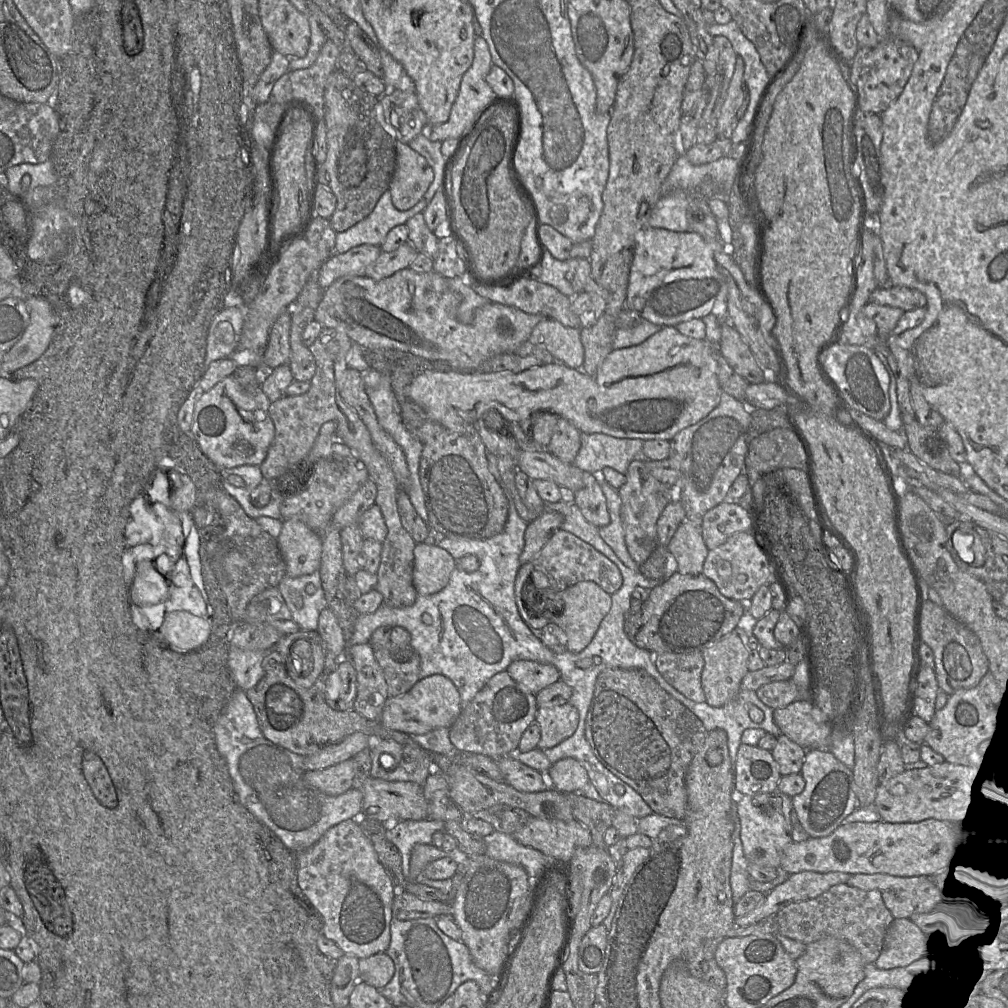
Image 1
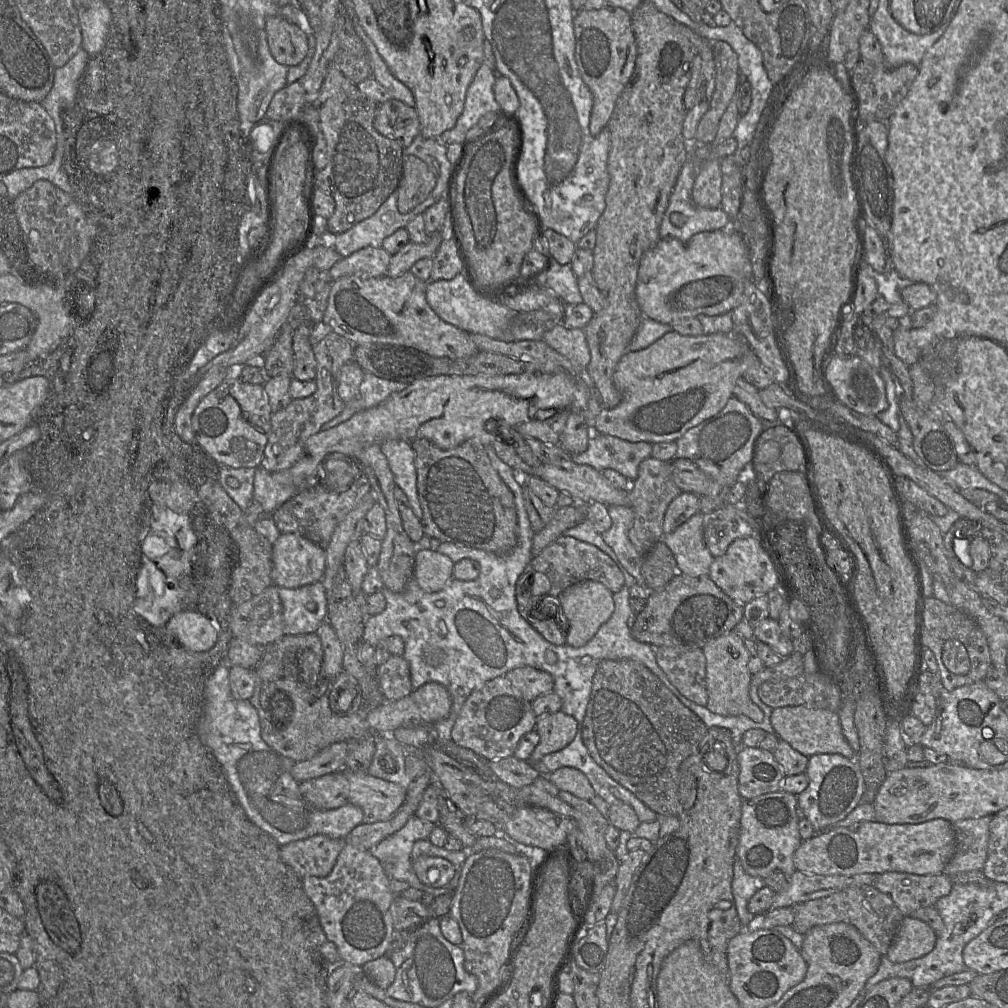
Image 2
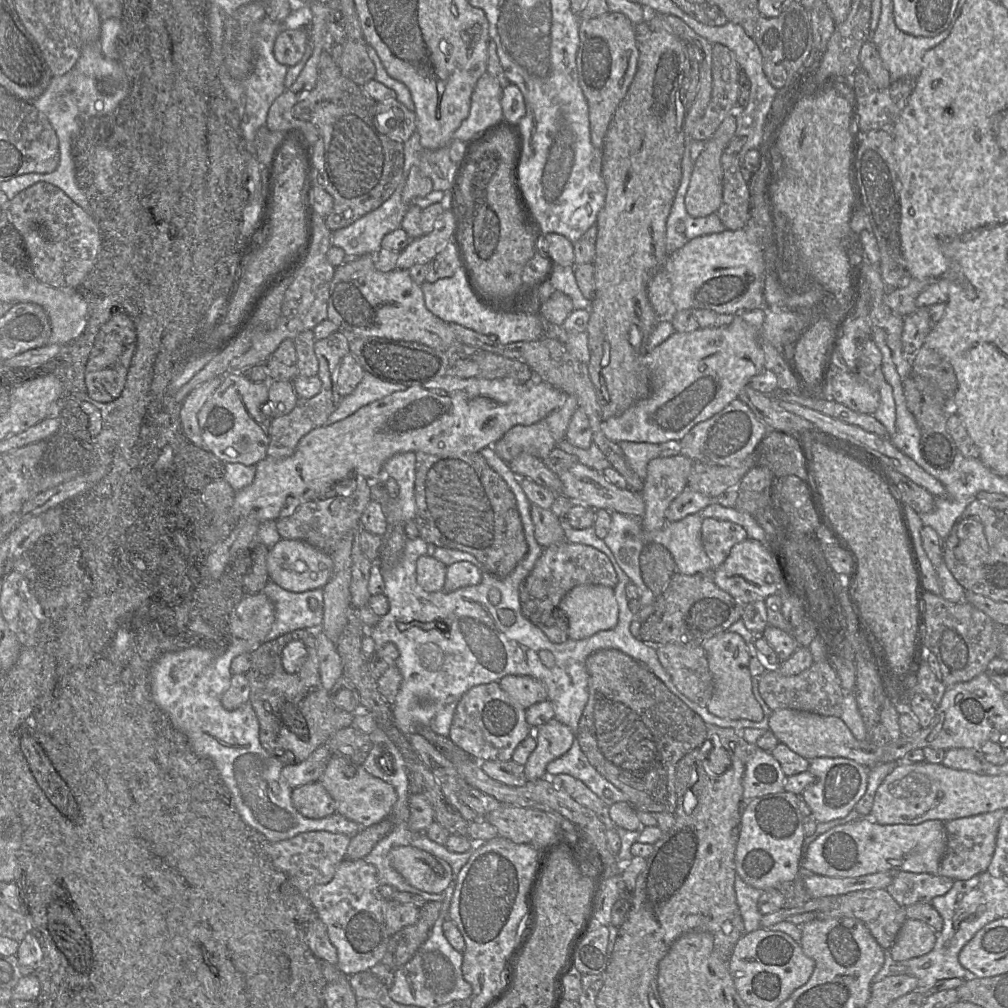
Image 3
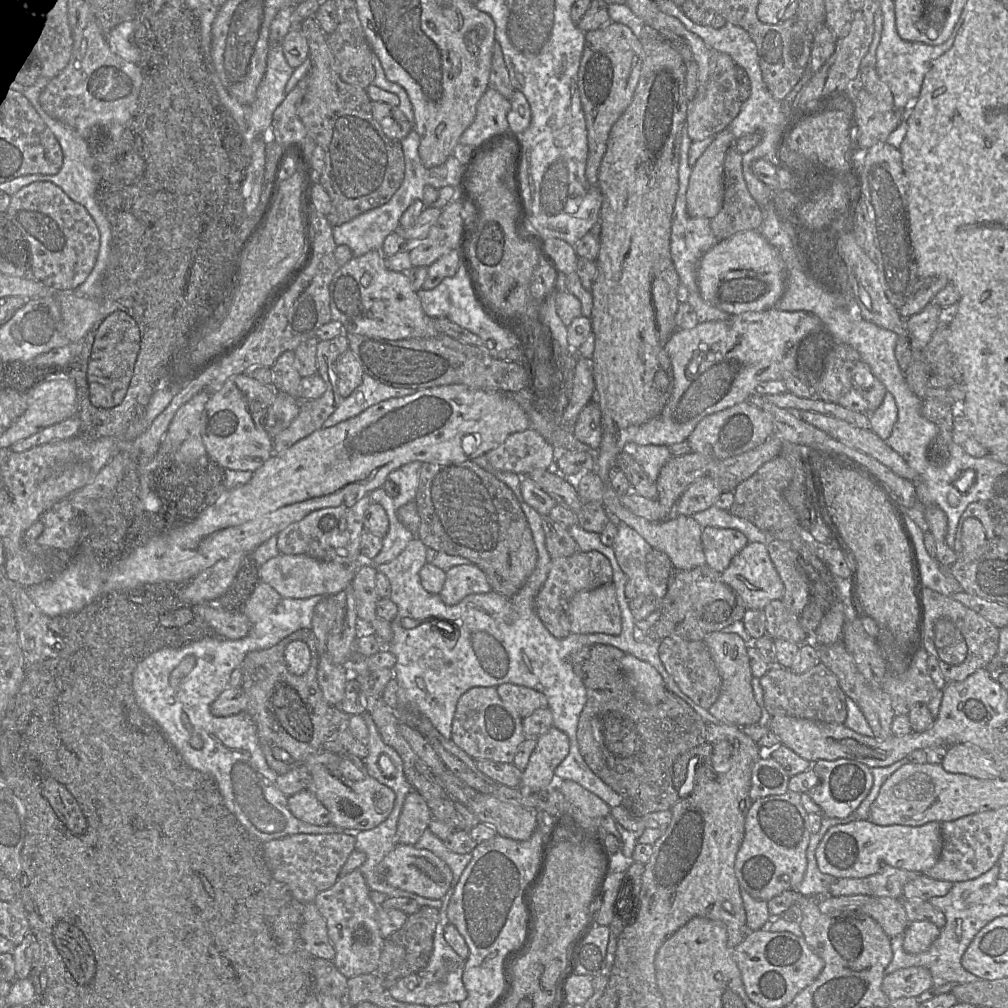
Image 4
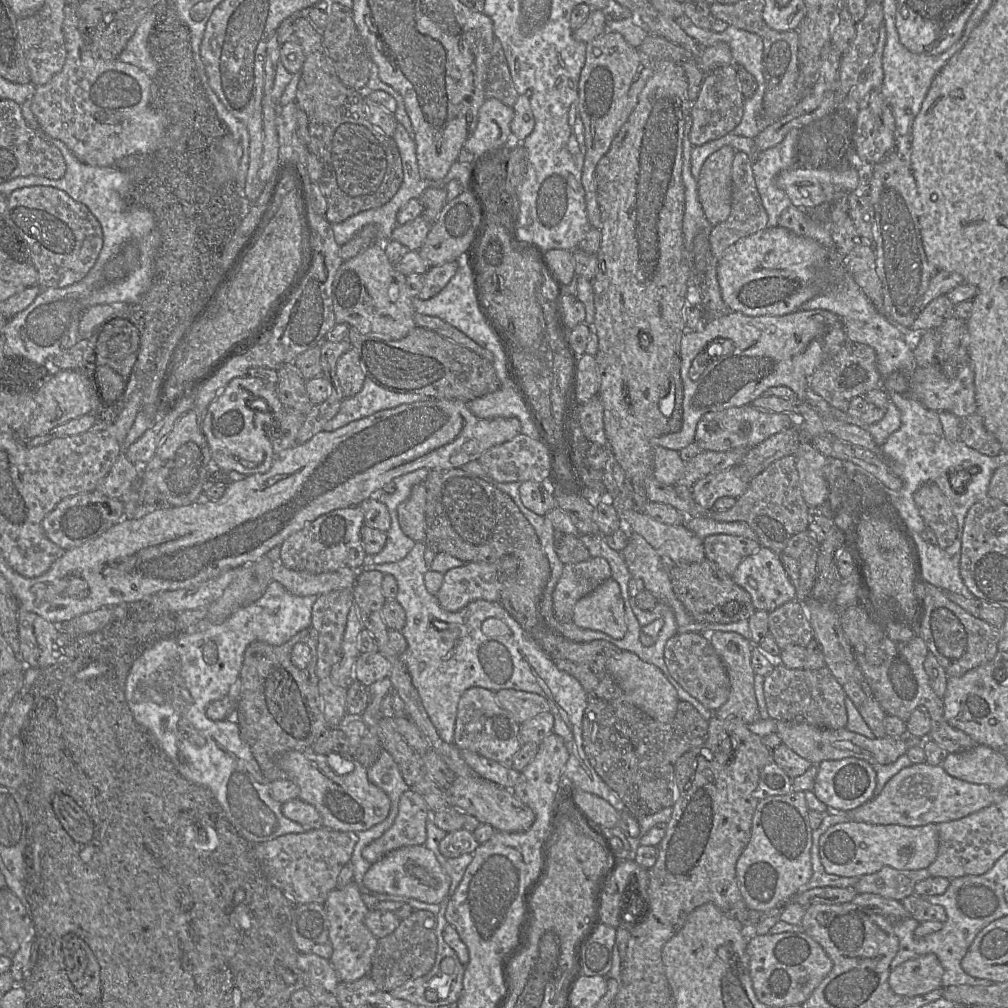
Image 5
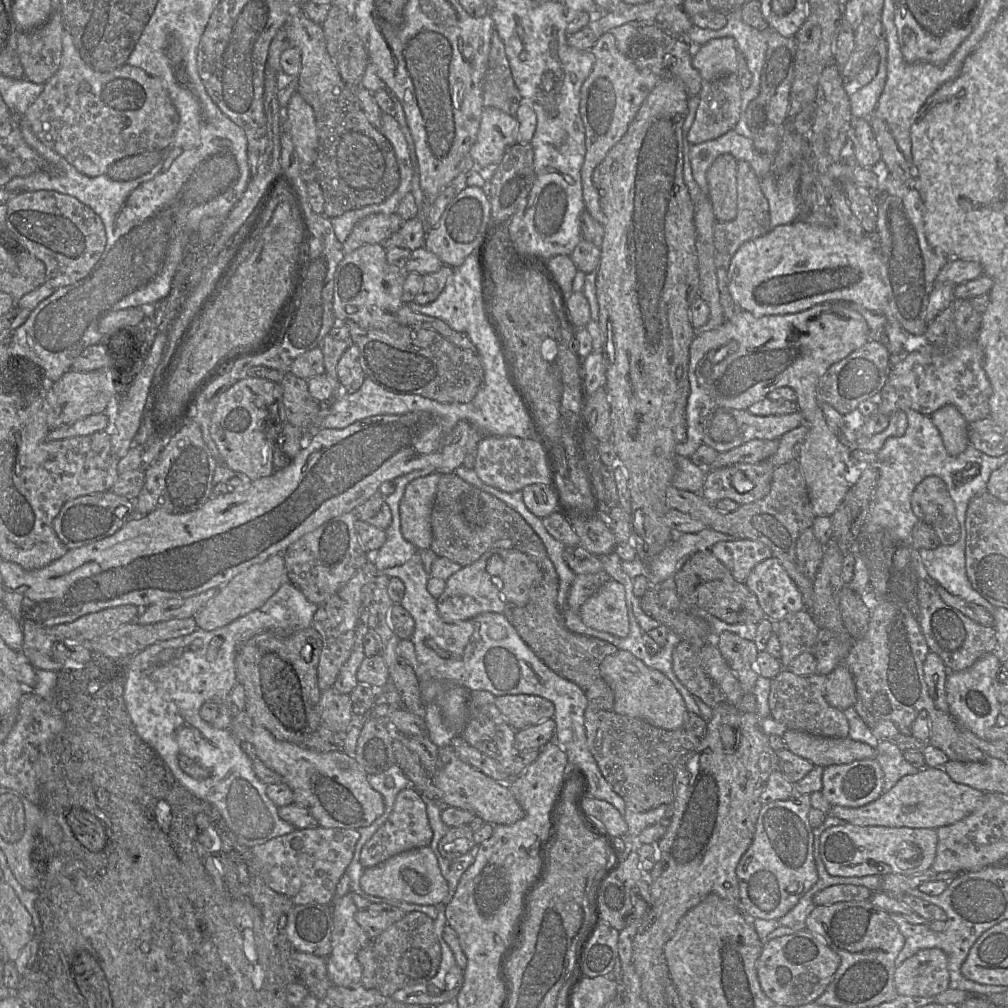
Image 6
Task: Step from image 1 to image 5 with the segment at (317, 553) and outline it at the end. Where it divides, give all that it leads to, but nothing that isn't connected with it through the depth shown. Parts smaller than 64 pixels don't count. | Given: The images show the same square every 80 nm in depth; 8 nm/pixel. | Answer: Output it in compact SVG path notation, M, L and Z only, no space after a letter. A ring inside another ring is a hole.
M278 561L272 568L272 581L282 584L288 592L296 596L320 596L336 590L352 589L358 571L341 568L332 572L311 573L289 569Z

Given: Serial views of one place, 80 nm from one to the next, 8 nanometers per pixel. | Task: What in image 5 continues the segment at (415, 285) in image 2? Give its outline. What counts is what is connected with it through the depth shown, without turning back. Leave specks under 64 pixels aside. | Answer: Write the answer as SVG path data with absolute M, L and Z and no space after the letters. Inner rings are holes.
M373 243L355 257L342 262L332 284L332 300L336 324L347 324L361 334L400 340L417 327L406 276L394 268L382 243Z

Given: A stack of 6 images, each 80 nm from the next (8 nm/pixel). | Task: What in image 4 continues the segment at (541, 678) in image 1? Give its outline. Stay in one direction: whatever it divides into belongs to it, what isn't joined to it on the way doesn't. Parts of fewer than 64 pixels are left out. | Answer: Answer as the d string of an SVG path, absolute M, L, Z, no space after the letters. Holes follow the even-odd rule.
M504 683L496 688L505 704L511 705L523 719L537 709L548 707L545 695L532 688L511 683Z

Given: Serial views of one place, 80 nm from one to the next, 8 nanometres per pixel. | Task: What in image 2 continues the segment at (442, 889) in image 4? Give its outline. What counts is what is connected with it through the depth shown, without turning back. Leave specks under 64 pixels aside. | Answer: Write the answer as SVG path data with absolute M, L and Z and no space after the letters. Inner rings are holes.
M432 856L418 857L413 860L412 868L421 883L434 888L446 886L456 872L450 861Z

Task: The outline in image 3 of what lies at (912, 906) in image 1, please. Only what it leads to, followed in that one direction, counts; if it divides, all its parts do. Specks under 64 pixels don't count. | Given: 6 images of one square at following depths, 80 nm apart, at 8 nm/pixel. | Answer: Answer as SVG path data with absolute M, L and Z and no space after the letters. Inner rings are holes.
M898 872L886 891L902 907L907 907L917 903L931 903L932 899L945 895L954 885L952 878L937 874Z

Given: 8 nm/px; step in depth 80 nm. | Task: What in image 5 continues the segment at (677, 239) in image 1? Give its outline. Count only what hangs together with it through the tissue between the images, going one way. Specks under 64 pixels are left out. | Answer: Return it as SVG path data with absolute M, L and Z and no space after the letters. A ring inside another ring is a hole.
M767 227L729 246L717 262L717 280L721 297L726 305L748 316L785 315L799 311L800 306L823 291L822 269L830 268L831 255L837 248L820 245L817 241L794 234L788 229Z

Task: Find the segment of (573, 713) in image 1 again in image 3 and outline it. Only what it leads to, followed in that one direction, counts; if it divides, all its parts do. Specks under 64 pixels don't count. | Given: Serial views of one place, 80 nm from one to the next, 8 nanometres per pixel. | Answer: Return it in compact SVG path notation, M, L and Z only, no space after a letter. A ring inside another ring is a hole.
M555 718L533 730L537 745L525 764L524 773L528 781L547 776L547 765L565 754L575 738L572 730Z

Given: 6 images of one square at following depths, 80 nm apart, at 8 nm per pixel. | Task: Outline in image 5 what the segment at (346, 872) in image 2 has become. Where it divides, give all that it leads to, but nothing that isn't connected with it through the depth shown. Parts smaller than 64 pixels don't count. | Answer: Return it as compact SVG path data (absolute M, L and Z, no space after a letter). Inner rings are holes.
M354 881L344 888L336 888L329 892L324 902L329 920L329 938L333 948L329 961L336 971L340 982L353 982L368 976L372 969L372 959L378 939L365 925L365 917L369 912L362 900L362 894Z

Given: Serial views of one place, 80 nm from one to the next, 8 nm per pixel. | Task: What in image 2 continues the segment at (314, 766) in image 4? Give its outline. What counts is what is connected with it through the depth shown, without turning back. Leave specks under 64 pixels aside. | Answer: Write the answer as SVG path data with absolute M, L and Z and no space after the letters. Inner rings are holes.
M344 770L349 782L348 802L361 808L364 823L390 819L402 806L406 789L367 772Z

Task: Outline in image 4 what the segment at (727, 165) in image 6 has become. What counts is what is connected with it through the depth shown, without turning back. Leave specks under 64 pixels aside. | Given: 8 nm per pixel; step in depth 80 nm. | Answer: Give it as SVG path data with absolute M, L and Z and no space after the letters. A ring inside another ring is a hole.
M729 128L715 135L693 166L686 192L686 210L693 218L714 218L724 197L724 159L735 137Z

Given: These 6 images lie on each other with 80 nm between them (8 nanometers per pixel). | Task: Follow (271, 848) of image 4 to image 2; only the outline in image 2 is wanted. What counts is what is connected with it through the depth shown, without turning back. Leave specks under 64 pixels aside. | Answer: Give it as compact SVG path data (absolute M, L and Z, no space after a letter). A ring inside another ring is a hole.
M317 834L280 846L282 861L300 878L326 877L332 871L345 845L342 838Z

